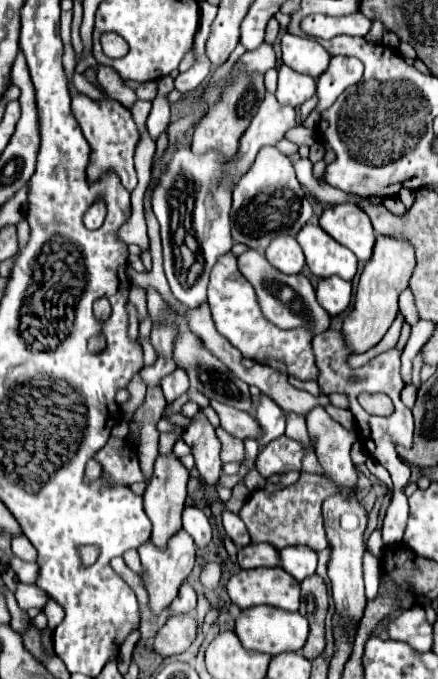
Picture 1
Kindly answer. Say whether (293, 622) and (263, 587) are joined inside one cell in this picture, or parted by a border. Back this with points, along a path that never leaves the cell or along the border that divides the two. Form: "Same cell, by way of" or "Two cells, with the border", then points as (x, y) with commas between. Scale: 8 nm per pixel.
Two cells, with the border (238, 610), (247, 610), (253, 608), (254, 606), (268, 605), (275, 606), (276, 608), (283, 608), (284, 610), (289, 610), (290, 612), (299, 611)

